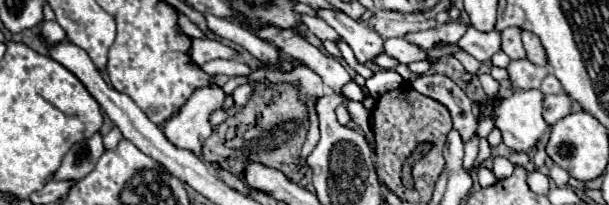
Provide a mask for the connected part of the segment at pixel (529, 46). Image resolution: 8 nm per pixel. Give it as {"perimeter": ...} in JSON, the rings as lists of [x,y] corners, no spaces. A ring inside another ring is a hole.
{"perimeter":[[[522,32],[522,42],[524,42],[524,48],[526,48],[526,54],[528,54],[528,60],[536,66],[546,66],[548,60],[546,60],[546,50],[540,42],[540,38],[532,32]]]}

